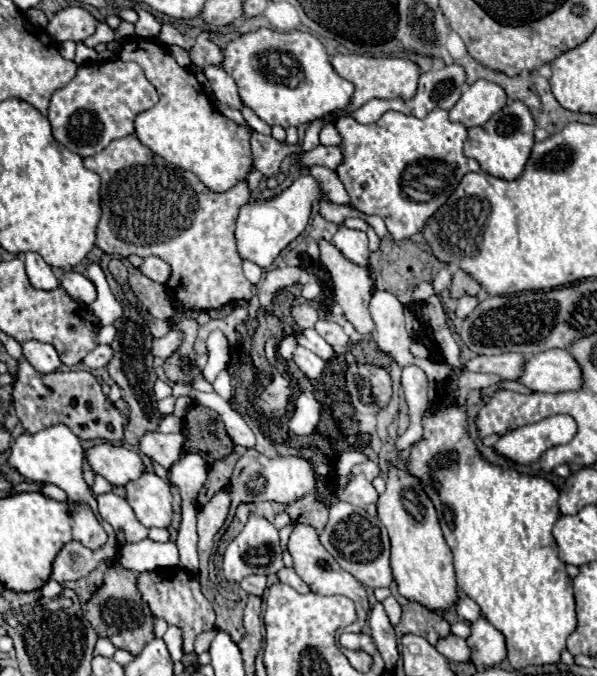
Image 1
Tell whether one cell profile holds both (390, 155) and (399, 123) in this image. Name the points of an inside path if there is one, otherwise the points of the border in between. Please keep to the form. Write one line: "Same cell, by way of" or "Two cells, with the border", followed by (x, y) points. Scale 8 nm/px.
Same cell, by way of (398, 150)

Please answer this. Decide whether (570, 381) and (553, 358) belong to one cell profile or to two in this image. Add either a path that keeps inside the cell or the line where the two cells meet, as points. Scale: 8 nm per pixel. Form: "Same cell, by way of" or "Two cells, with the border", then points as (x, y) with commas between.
Same cell, by way of (562, 367)

